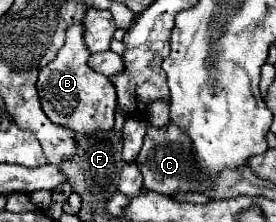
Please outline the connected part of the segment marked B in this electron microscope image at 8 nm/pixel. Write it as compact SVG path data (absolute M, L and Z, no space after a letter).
M71 25L67 29L65 45L59 49L55 61L51 61L47 67L39 71L39 99L43 113L55 123L63 125L75 133L93 135L97 131L109 131L115 123L115 107L117 107L117 95L111 81L95 73L89 65L89 51L83 41L83 25Z

